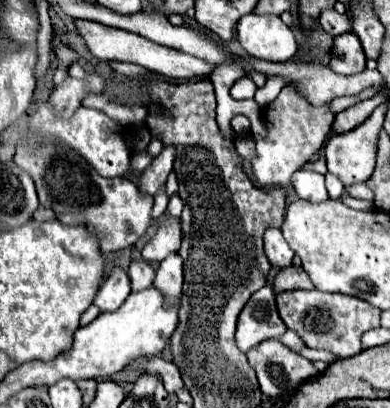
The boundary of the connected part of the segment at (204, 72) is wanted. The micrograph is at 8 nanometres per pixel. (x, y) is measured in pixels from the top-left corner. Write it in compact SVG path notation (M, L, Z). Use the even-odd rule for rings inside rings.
M76 19L74 21L78 33L82 35L86 47L90 49L90 53L96 57L96 59L102 59L102 61L126 61L126 63L136 63L148 71L154 71L154 73L162 73L170 79L202 79L202 77L208 77L214 67L210 67L208 63L202 63L198 59L194 59L192 55L186 55L182 51L174 51L174 49L166 49L154 41L148 41L140 35L134 35L134 33L128 33L124 29L116 29L116 27L106 27L102 23L96 23L96 21L86 21L86 19Z

